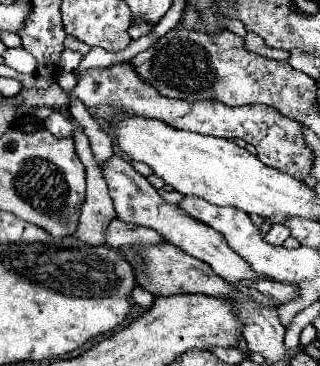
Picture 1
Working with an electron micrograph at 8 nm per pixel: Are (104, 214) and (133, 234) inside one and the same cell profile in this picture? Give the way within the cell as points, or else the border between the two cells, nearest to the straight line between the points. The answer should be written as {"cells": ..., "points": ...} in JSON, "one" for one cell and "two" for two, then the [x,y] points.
{"cells":"two","points":[[105,245],[106,232],[108,231],[108,226],[112,223],[112,220],[115,220],[117,217]]}

